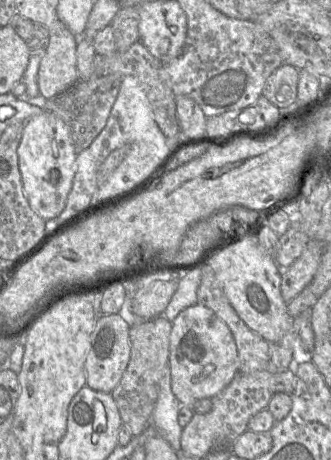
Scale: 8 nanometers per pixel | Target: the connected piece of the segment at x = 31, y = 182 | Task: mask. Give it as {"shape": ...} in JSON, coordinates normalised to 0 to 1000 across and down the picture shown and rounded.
{"shape":[[[151,241],[85,259],[51,324],[69,413],[94,454],[130,478],[154,478],[190,459],[230,372],[224,309],[196,265]]]}

